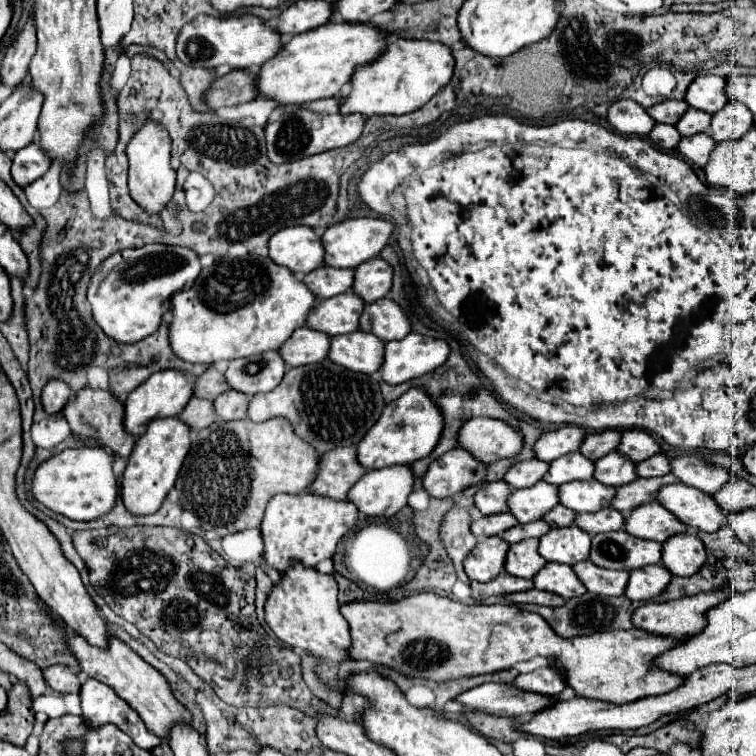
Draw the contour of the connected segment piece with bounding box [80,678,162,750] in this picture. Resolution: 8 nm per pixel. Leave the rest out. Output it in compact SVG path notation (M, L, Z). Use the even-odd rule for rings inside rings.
M88 678L80 688L80 700L82 700L82 716L90 726L110 722L118 726L124 734L128 734L134 740L134 744L144 750L152 750L162 742L144 726L140 716L114 694L110 686L94 678Z

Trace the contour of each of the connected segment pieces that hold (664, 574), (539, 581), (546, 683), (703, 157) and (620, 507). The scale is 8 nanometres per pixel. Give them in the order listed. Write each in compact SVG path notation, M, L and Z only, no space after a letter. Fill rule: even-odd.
M660 564L644 566L642 570L630 572L630 580L624 594L630 600L650 600L658 596L668 586L670 580L672 580L672 574L664 566Z
M548 562L534 576L532 582L534 582L534 588L546 590L546 592L554 592L554 594L562 596L564 600L568 600L572 596L582 596L586 592L586 588L582 586L582 582L574 574L572 566L566 566L566 564Z
M544 666L530 674L520 674L514 680L514 684L520 690L528 690L528 692L544 694L544 696L558 696L566 688L564 674L556 666Z
M694 134L690 138L682 138L676 146L676 150L688 160L694 162L696 166L706 166L710 152L714 148L714 140L708 134Z
M666 474L664 478L638 478L626 486L618 486L616 494L614 494L614 502L612 506L622 514L630 514L636 506L644 504L644 502L652 502L660 490L660 486L664 484L672 484L676 482L676 478L672 474Z

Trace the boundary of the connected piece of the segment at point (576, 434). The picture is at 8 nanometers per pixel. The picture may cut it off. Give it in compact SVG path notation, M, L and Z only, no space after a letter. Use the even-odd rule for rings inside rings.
M564 426L558 430L544 432L538 442L534 444L534 458L552 462L568 452L576 452L584 440L584 430L578 426Z

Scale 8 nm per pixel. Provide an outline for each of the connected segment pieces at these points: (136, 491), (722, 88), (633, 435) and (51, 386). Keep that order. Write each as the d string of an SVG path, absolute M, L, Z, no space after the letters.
M160 418L148 424L148 430L142 434L142 438L136 440L136 446L128 458L128 466L122 478L120 496L128 512L132 512L134 516L146 516L154 514L162 506L166 494L172 490L176 482L188 448L190 428L178 418Z
M712 74L696 76L688 86L684 100L696 110L714 114L730 100L726 94L726 80L722 76L712 76Z
M622 430L622 438L620 438L616 452L622 454L624 458L628 458L630 462L638 464L638 462L658 454L660 446L644 430Z
M50 380L42 392L42 408L46 414L60 414L70 398L70 388L62 380Z

